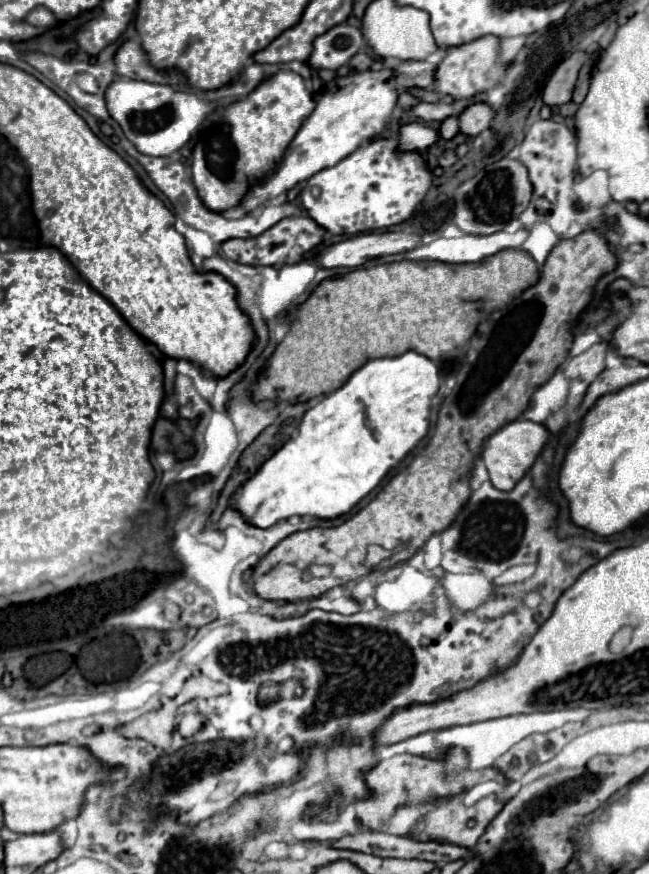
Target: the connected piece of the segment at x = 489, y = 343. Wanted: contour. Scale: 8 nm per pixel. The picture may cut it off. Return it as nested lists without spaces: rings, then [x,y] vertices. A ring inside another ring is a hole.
[[[585,230],[575,238],[561,240],[547,256],[539,282],[531,286],[529,290],[525,290],[519,298],[515,298],[507,308],[491,312],[487,320],[479,324],[479,330],[469,342],[467,358],[461,370],[457,372],[457,386],[453,388],[451,398],[447,398],[439,410],[439,420],[433,434],[433,462],[431,462],[431,452],[423,450],[419,456],[413,458],[407,470],[393,476],[393,480],[373,498],[373,502],[369,502],[355,516],[345,520],[339,528],[337,526],[309,528],[281,540],[253,568],[253,576],[251,576],[253,592],[263,600],[279,600],[279,602],[299,602],[299,600],[317,598],[325,594],[327,590],[331,590],[333,586],[345,586],[369,574],[369,568],[365,566],[367,544],[379,544],[383,548],[393,548],[393,550],[403,544],[403,550],[395,552],[393,558],[389,558],[387,562],[381,562],[379,566],[379,568],[389,568],[389,566],[395,566],[397,562],[409,560],[417,550],[423,548],[429,536],[449,528],[455,522],[455,516],[463,510],[463,504],[467,504],[467,496],[471,496],[469,476],[473,470],[473,462],[483,450],[485,440],[491,434],[495,434],[499,428],[503,428],[505,424],[517,420],[527,410],[533,392],[539,386],[543,386],[555,374],[555,370],[565,362],[573,344],[573,334],[571,334],[573,324],[577,322],[579,314],[589,306],[597,280],[603,274],[613,272],[615,266],[617,266],[617,258],[609,250],[607,238],[601,230]],[[461,430],[463,430],[463,474],[461,474]],[[313,564],[331,566],[331,574],[319,580],[303,580],[303,574]]]

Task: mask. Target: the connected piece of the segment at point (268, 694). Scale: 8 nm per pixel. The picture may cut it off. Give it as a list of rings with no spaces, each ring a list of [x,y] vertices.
[[[267,684],[267,686],[263,686],[263,688],[259,690],[259,702],[265,704],[265,702],[269,702],[269,700],[275,700],[279,694],[281,694],[281,686],[277,686],[277,684]]]

